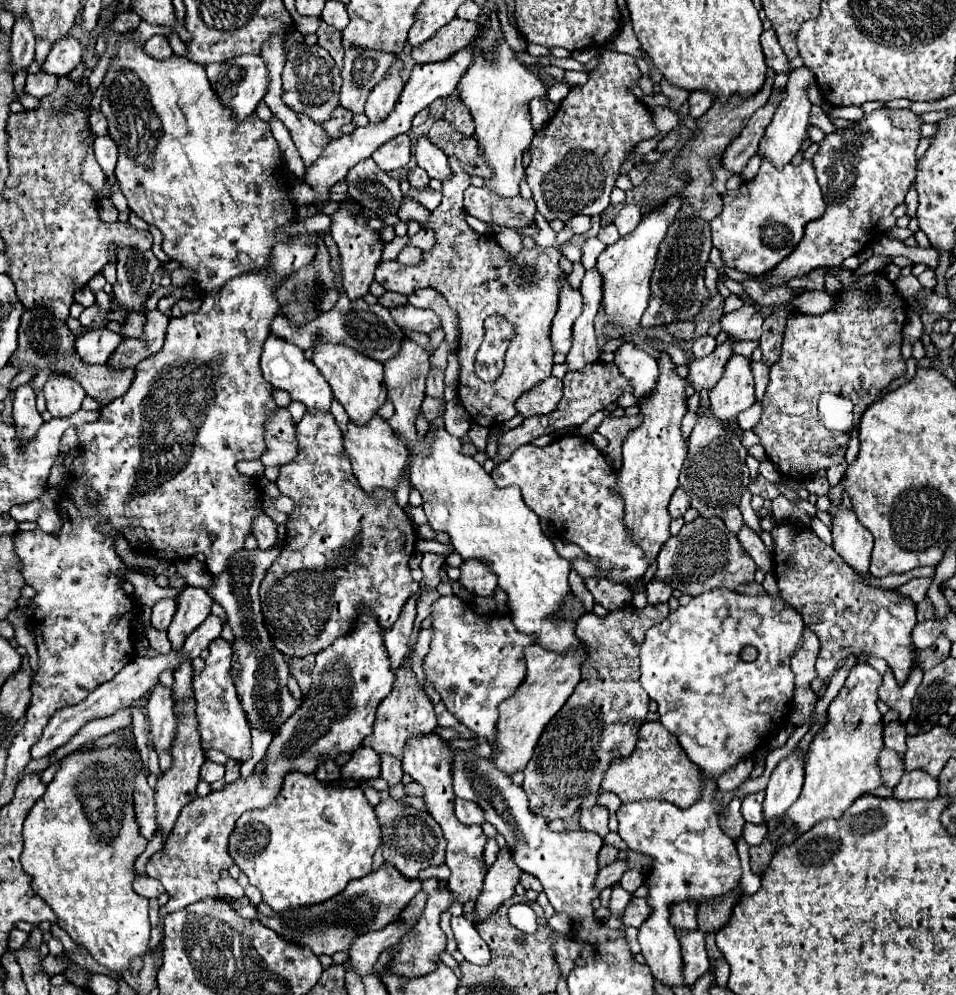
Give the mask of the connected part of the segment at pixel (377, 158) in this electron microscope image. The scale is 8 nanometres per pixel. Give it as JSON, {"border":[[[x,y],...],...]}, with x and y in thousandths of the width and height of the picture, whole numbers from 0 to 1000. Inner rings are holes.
{"border":[[[427,135],[414,137],[412,141],[404,143],[400,149],[395,149],[391,153],[389,159],[402,173],[423,169],[429,161],[429,139],[427,139]]]}

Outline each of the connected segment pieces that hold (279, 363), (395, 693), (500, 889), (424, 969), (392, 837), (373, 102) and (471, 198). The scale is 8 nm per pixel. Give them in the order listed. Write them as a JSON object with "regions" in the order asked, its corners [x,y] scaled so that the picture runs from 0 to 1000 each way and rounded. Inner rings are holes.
{"regions":[[[[280,338],[278,346],[276,346],[272,368],[274,368],[276,380],[289,392],[299,392],[303,396],[303,400],[316,404],[322,414],[345,414],[345,406],[349,402],[347,392],[345,392],[343,384],[339,382],[339,378],[333,374],[333,370],[324,362],[318,360],[318,354],[312,348],[301,346],[299,342],[293,342],[289,338]]],[[[431,657],[425,663],[425,667],[414,673],[412,691],[400,704],[397,712],[400,712],[400,720],[395,720],[391,724],[391,736],[379,746],[379,750],[391,752],[397,760],[400,758],[408,758],[408,760],[421,764],[421,754],[423,754],[423,750],[425,750],[425,746],[429,742],[444,740],[444,738],[452,738],[454,732],[458,730],[456,718],[454,718],[454,710],[452,710],[450,702],[446,699],[441,687],[435,683],[435,677],[431,675]]],[[[525,852],[521,856],[521,864],[508,876],[504,898],[498,905],[498,927],[508,925],[517,919],[525,907],[529,907],[538,898],[538,890],[544,886],[546,874],[536,866],[533,854]]],[[[456,882],[444,884],[441,892],[444,892],[444,896],[448,896],[446,913],[439,919],[435,931],[421,943],[418,955],[410,961],[410,967],[406,971],[423,983],[437,983],[437,981],[444,981],[444,979],[452,977],[456,967],[458,967],[458,959],[467,955],[467,941],[460,933],[460,919],[464,915],[469,915],[469,911],[471,911],[471,894],[458,894],[458,884]]],[[[414,802],[400,804],[391,811],[397,830],[400,830],[400,860],[404,868],[410,868],[423,882],[435,884],[439,874],[464,868],[467,864],[467,842],[458,832],[458,826],[450,818],[439,818],[435,812],[421,808]],[[408,808],[408,810],[406,810]]],[[[416,58],[410,64],[408,74],[404,74],[393,84],[393,88],[387,92],[385,103],[383,103],[383,113],[381,113],[387,119],[387,123],[397,123],[410,113],[410,109],[412,109],[412,105],[414,105],[414,101],[423,88],[421,70],[423,70],[423,62]]],[[[492,187],[485,193],[485,211],[490,211],[496,219],[506,221],[508,225],[546,231],[556,225],[561,205],[559,201],[548,201],[546,197],[523,199],[508,187],[506,189]]]]}

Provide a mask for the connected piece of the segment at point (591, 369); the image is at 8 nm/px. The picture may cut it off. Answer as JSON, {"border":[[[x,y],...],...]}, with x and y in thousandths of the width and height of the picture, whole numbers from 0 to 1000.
{"border":[[[619,364],[619,366],[613,366],[613,370],[609,374],[594,374],[590,378],[590,398],[584,404],[584,410],[579,414],[569,416],[569,418],[554,418],[548,422],[546,428],[521,438],[519,466],[533,460],[542,448],[554,446],[559,440],[563,440],[567,436],[577,436],[579,432],[586,432],[586,430],[603,430],[603,428],[611,426],[615,418],[619,418],[621,414],[630,412],[632,408],[644,404],[649,396],[659,394],[659,392],[661,392],[659,384],[655,382],[655,378],[651,378],[646,374],[646,368],[642,364],[638,364],[638,366],[636,364]]]}

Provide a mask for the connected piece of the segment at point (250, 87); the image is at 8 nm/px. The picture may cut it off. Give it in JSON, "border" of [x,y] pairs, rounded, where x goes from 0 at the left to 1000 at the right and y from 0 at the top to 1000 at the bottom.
{"border":[[[264,54],[262,56],[249,56],[245,60],[238,60],[232,64],[220,64],[220,66],[215,66],[215,74],[218,74],[222,88],[230,96],[232,105],[245,111],[245,117],[249,119],[249,123],[257,121],[268,111],[268,107],[276,98],[280,82],[282,82],[276,60],[272,56],[264,56]]]}

